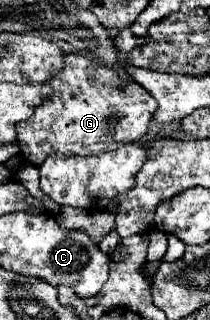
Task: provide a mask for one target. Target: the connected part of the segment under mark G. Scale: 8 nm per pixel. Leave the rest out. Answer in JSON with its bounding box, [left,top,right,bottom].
[16,55,158,167]

